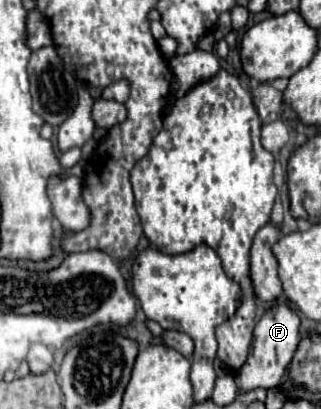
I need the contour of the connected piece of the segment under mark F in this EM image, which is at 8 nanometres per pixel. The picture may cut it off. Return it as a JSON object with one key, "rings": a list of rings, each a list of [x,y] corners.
{"rings":[[[279,299],[273,307],[263,311],[263,315],[257,321],[255,331],[253,331],[253,341],[251,341],[247,363],[235,373],[235,383],[239,389],[243,389],[243,393],[257,389],[257,387],[271,389],[271,387],[279,385],[281,377],[285,375],[285,371],[301,343],[299,323],[301,323],[299,315],[289,307],[289,303],[285,299]]]}

